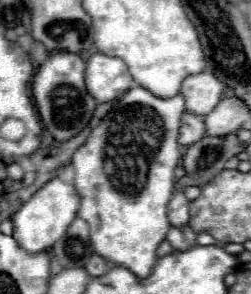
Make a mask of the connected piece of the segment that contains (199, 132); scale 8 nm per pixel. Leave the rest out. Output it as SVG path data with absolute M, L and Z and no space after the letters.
M186 111L182 115L182 125L180 125L180 137L178 143L180 145L192 145L196 141L200 141L206 135L204 129L204 119L200 115L194 115L190 111Z

